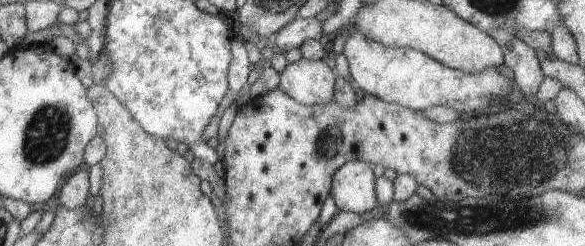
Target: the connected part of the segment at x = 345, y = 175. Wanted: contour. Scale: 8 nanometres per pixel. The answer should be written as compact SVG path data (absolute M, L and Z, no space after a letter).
M350 160L333 175L332 195L336 212L363 214L378 203L375 198L375 176L369 164Z

